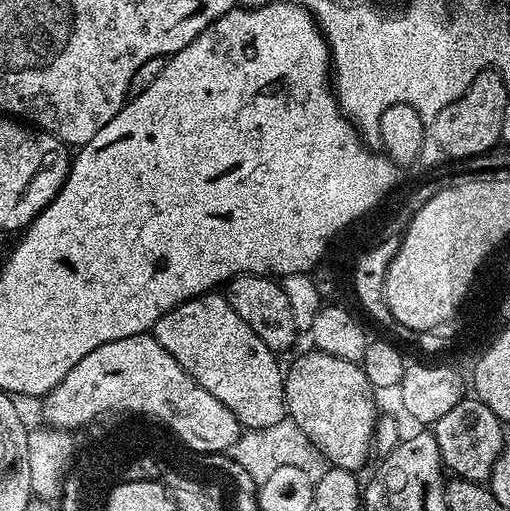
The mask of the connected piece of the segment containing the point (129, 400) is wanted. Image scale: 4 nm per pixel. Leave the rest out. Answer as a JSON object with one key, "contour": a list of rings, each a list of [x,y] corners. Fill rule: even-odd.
{"contour":[[[148,333],[114,339],[114,343],[94,347],[94,351],[79,361],[58,387],[48,392],[42,405],[43,424],[56,431],[73,431],[79,425],[91,426],[95,415],[109,406],[147,410],[170,421],[172,417],[212,417],[212,421],[226,421],[224,417],[229,412],[230,417],[236,417],[230,407],[218,403],[218,399],[199,385]],[[206,407],[212,407],[212,411]]]}

